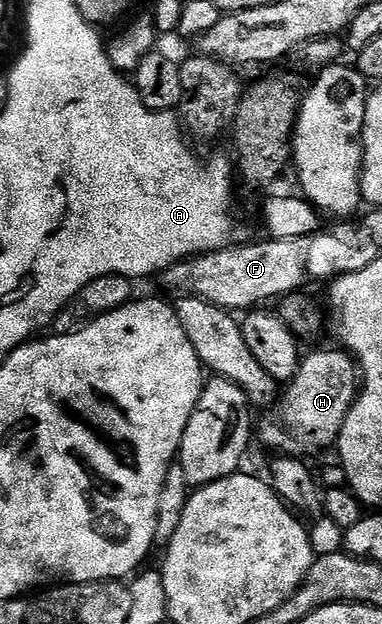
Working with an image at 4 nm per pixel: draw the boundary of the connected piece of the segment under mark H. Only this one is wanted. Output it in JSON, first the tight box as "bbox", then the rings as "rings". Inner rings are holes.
{"bbox":[259,346,359,454],"rings":[[[334,346],[326,352],[313,352],[302,359],[293,379],[284,385],[279,396],[281,420],[289,428],[276,428],[269,424],[260,429],[259,440],[269,448],[281,448],[285,454],[305,454],[329,448],[341,438],[341,428],[347,414],[359,395],[359,369],[357,361],[348,352]]]}

